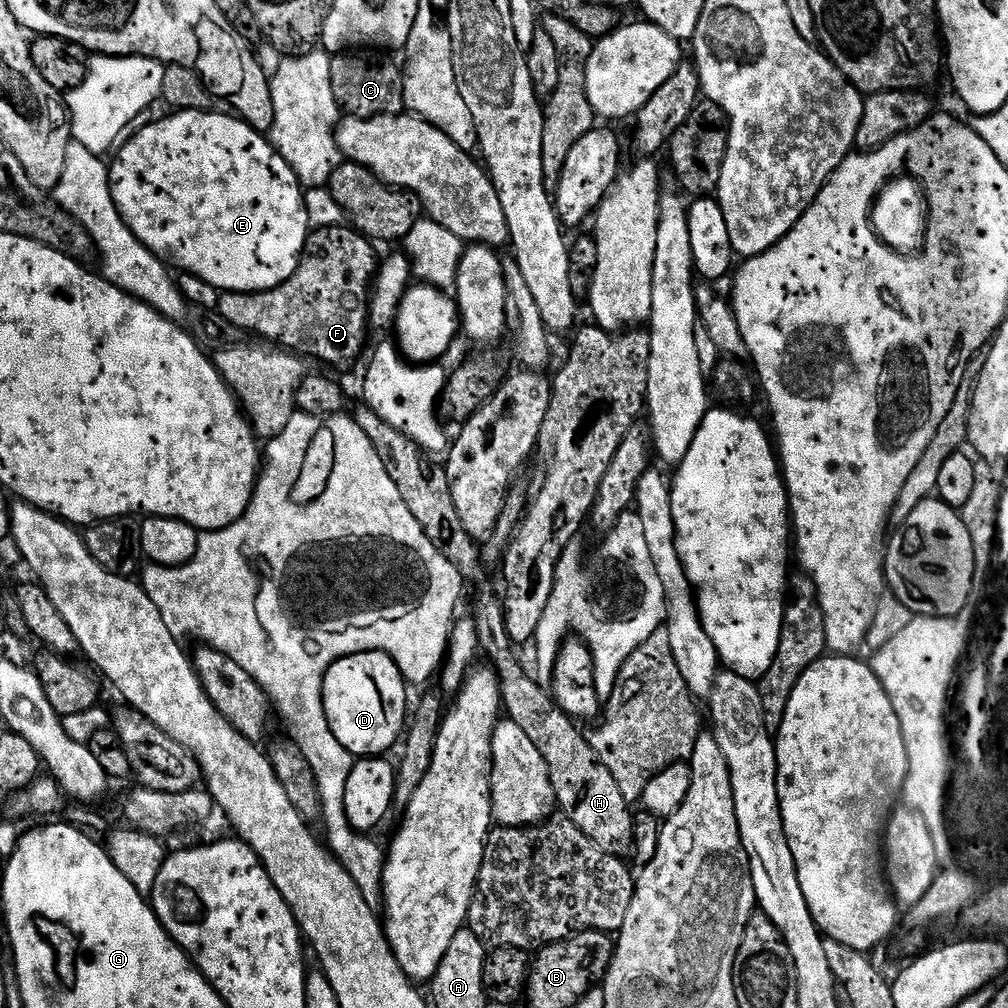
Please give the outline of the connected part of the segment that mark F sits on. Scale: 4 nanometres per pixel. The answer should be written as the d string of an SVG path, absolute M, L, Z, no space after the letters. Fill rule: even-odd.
M341 226L338 228L318 228L308 233L308 241L304 243L304 250L300 253L300 265L294 270L294 274L286 282L282 282L277 288L271 288L265 292L226 292L220 297L220 307L218 311L222 314L222 318L226 318L226 322L234 322L234 326L238 326L246 334L252 332L256 336L265 336L273 345L279 346L284 350L291 350L296 354L303 354L305 357L313 356L316 360L321 360L324 364L333 364L336 368L344 368L347 364L352 364L360 356L360 351L364 348L364 331L369 331L370 321L368 318L368 310L370 307L370 293L372 285L376 279L378 271L378 255L374 249L373 241L363 236L361 232L357 232L351 226Z

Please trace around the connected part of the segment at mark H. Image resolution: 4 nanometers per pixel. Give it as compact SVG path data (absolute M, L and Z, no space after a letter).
M492 592L482 593L476 600L474 619L483 655L496 659L503 711L529 735L542 758L546 759L557 805L563 810L561 813L574 822L604 853L627 859L632 853L634 840L635 815L633 809L630 810L631 803L623 797L618 782L598 758L589 737L576 728L577 723L560 709L552 694L540 686L541 681L535 675L532 677L516 661L517 649L506 630L503 599L497 593L496 596Z

